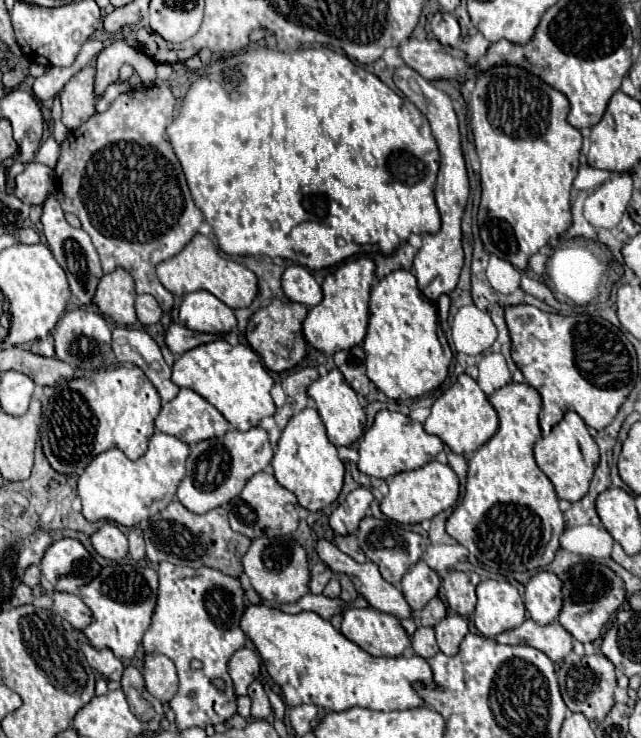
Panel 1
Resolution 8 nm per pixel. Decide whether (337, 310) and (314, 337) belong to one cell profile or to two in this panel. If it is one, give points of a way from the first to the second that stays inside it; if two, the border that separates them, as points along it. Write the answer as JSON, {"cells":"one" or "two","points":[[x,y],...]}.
{"cells":"one","points":[[335,322],[308,329]]}

